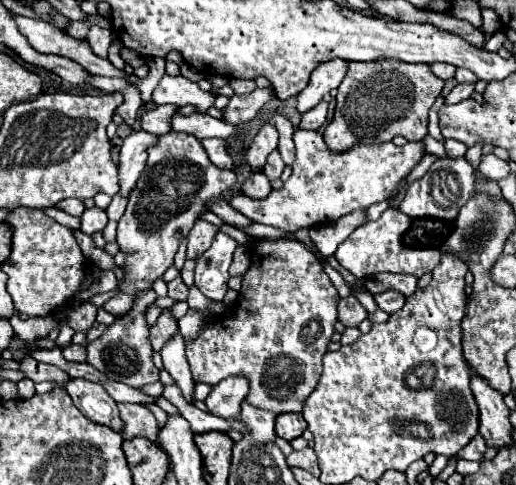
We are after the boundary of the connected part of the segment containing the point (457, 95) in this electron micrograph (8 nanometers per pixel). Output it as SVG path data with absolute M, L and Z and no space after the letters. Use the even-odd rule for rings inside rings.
M459 83L451 89L451 93L445 97L445 103L455 103L455 101L463 101L463 99L469 99L471 93L475 91L475 83L467 85L467 83Z

